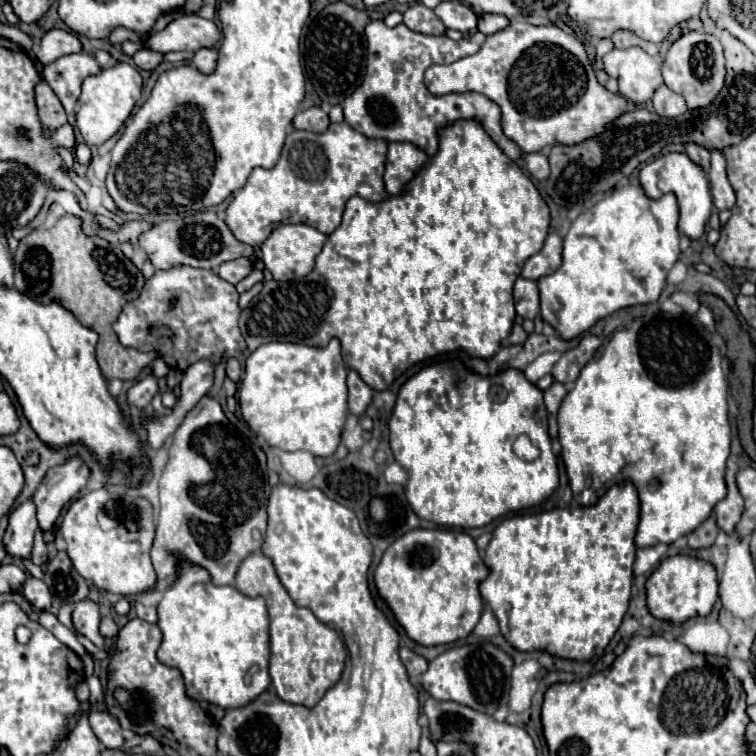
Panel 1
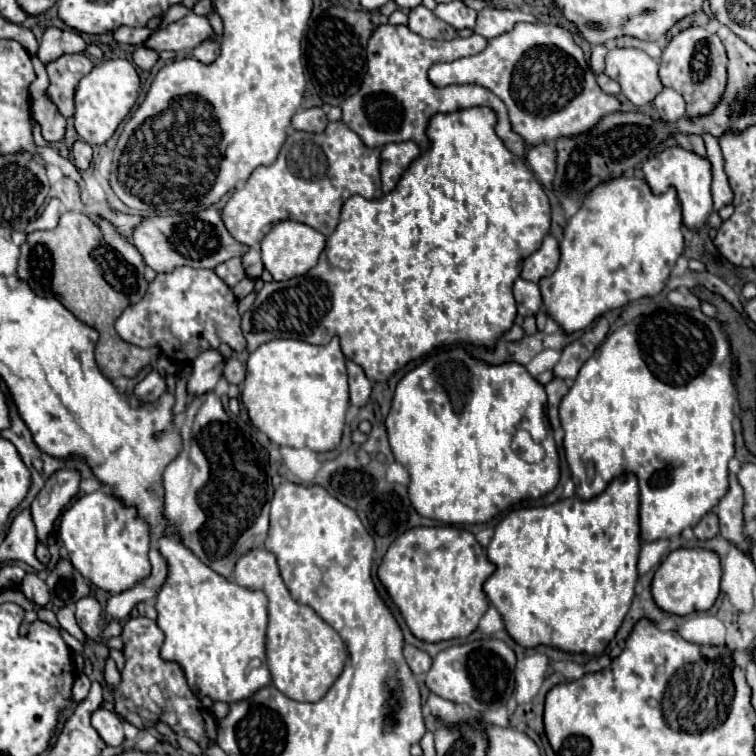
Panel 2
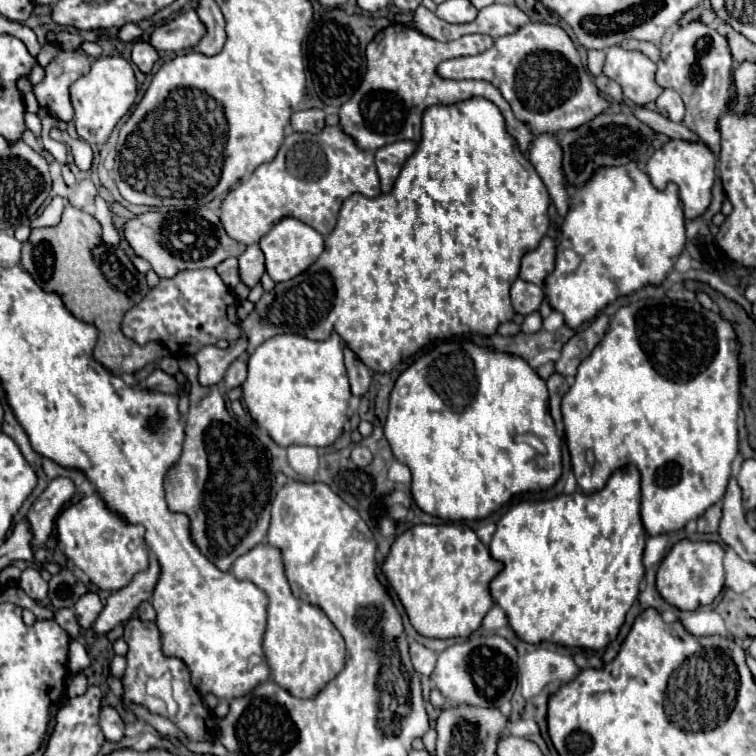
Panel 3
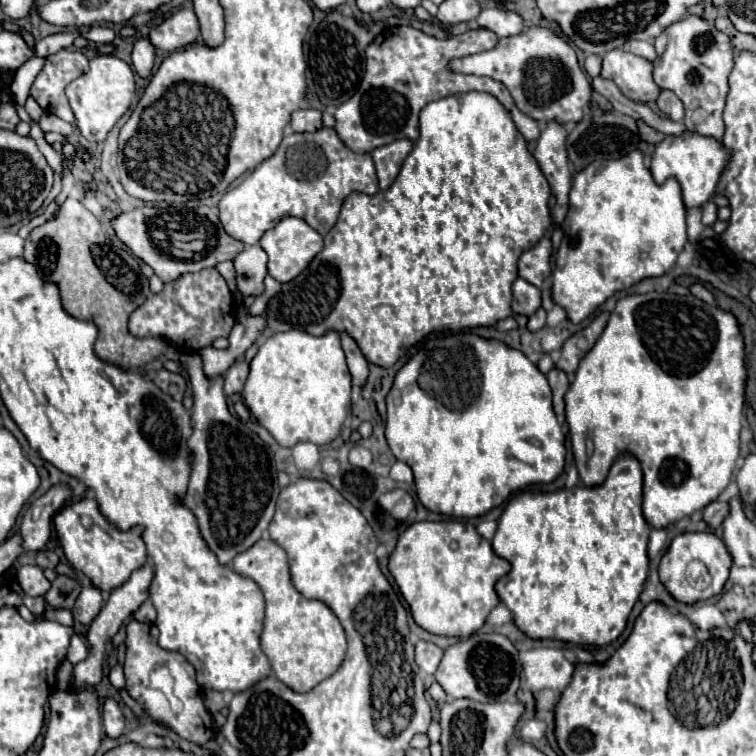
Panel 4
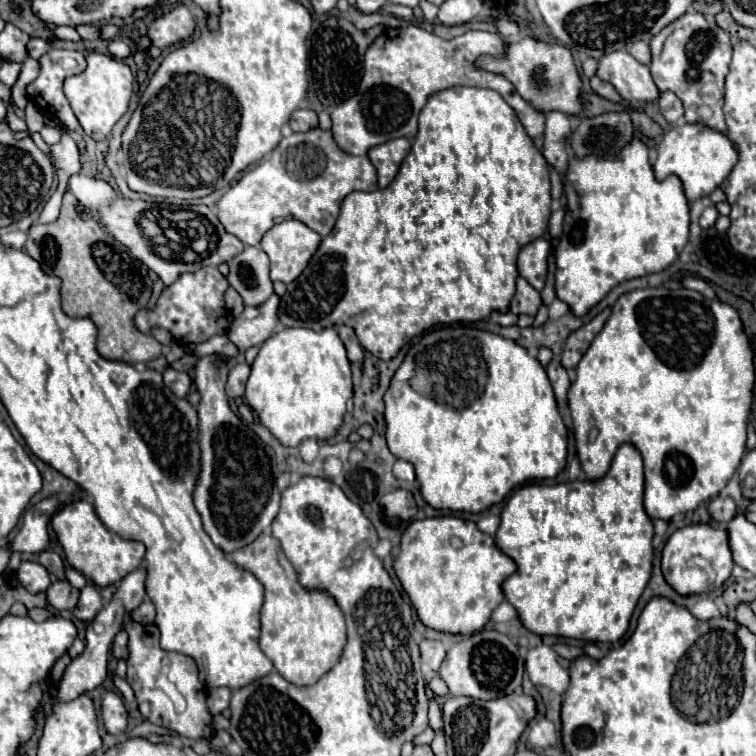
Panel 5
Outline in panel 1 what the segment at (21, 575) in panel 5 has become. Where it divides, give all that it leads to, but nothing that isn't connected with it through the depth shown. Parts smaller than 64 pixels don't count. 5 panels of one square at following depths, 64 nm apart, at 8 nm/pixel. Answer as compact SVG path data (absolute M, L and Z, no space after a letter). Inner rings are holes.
M28 576L22 590L24 590L24 596L28 598L28 602L34 606L34 610L44 612L44 610L48 610L52 606L50 590L42 580L36 580L36 578Z

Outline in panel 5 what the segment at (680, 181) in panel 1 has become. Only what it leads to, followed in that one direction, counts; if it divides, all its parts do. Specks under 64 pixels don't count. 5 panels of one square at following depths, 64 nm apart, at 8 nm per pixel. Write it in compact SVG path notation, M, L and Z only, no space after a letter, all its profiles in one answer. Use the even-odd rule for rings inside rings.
M680 124L672 126L658 144L658 158L652 166L656 180L664 180L670 174L676 174L684 184L684 194L688 202L694 202L702 196L708 196L716 190L724 178L730 174L732 166L736 164L736 148L726 138L726 134L714 132L702 124Z

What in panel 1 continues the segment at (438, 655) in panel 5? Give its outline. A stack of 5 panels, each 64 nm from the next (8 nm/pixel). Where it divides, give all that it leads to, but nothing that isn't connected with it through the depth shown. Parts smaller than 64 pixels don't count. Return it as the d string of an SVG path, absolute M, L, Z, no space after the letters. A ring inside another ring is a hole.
M400 648L400 660L406 666L406 672L410 678L416 678L416 676L424 674L424 670L428 670L428 662L408 648Z

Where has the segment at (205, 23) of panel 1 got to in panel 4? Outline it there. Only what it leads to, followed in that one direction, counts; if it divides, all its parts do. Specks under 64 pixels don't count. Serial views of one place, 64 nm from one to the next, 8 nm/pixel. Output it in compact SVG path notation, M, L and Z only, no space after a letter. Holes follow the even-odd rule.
M180 8L170 18L166 18L160 26L150 30L150 42L154 48L162 52L172 52L194 44L200 36L200 24L194 10Z

